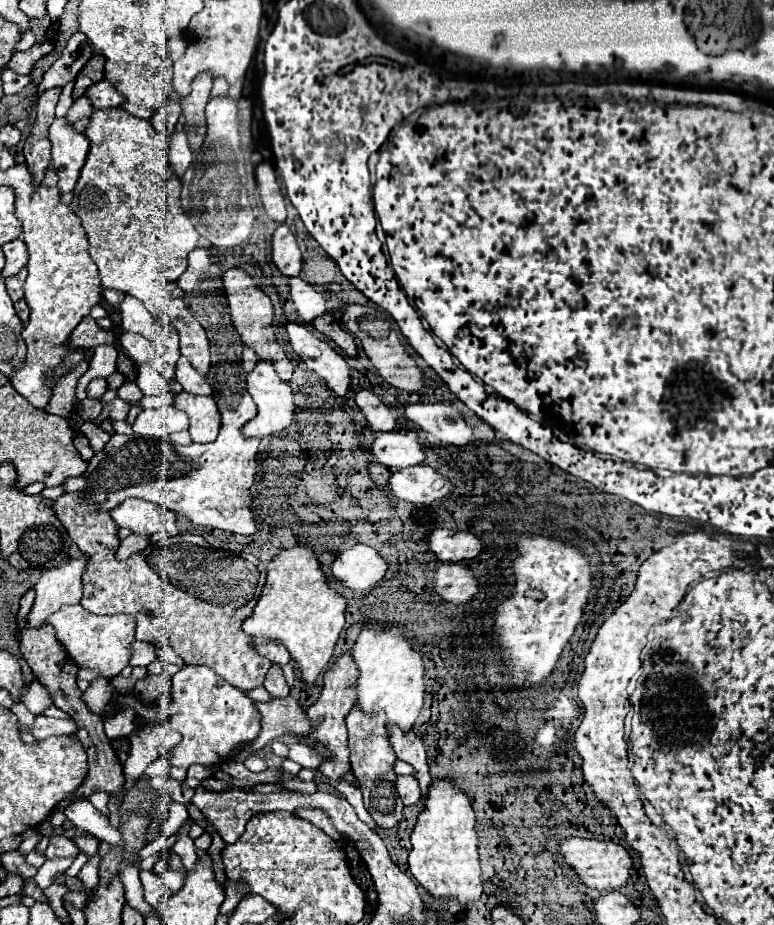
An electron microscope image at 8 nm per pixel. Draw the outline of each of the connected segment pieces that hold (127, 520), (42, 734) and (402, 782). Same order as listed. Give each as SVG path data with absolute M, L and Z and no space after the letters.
M125 499L109 513L117 525L129 527L133 533L155 535L163 529L165 523L165 509L145 499Z
M37 715L31 733L35 739L47 739L47 737L59 737L59 735L75 735L77 723L73 719L53 719L45 715Z
M401 775L397 779L397 791L399 791L399 797L403 799L405 807L411 807L411 805L415 805L415 803L419 803L423 799L419 783L417 783L415 777L403 777Z

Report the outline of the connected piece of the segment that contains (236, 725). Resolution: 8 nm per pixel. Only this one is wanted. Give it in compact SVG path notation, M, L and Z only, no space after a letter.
M189 665L175 673L173 701L161 709L141 703L135 695L125 695L117 701L121 705L129 705L141 717L143 723L163 719L183 735L173 755L173 765L177 767L189 767L195 763L213 767L225 763L237 745L251 743L261 731L261 713L257 711L255 703L243 691L219 677L213 669L201 665Z

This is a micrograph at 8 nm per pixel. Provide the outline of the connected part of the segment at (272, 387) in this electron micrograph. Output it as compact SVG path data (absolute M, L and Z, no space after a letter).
M261 359L255 369L247 375L247 389L253 397L253 401L257 403L259 407L259 413L253 421L249 421L249 425L245 425L243 433L247 437L267 437L269 433L277 433L277 431L283 431L285 427L291 425L291 419L293 419L293 413L295 413L295 403L293 403L293 389L287 381L283 381L275 369L273 369L273 363L271 361L265 361Z

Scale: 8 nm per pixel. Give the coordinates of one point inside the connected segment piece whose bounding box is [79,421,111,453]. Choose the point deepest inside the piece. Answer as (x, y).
(97, 437)

